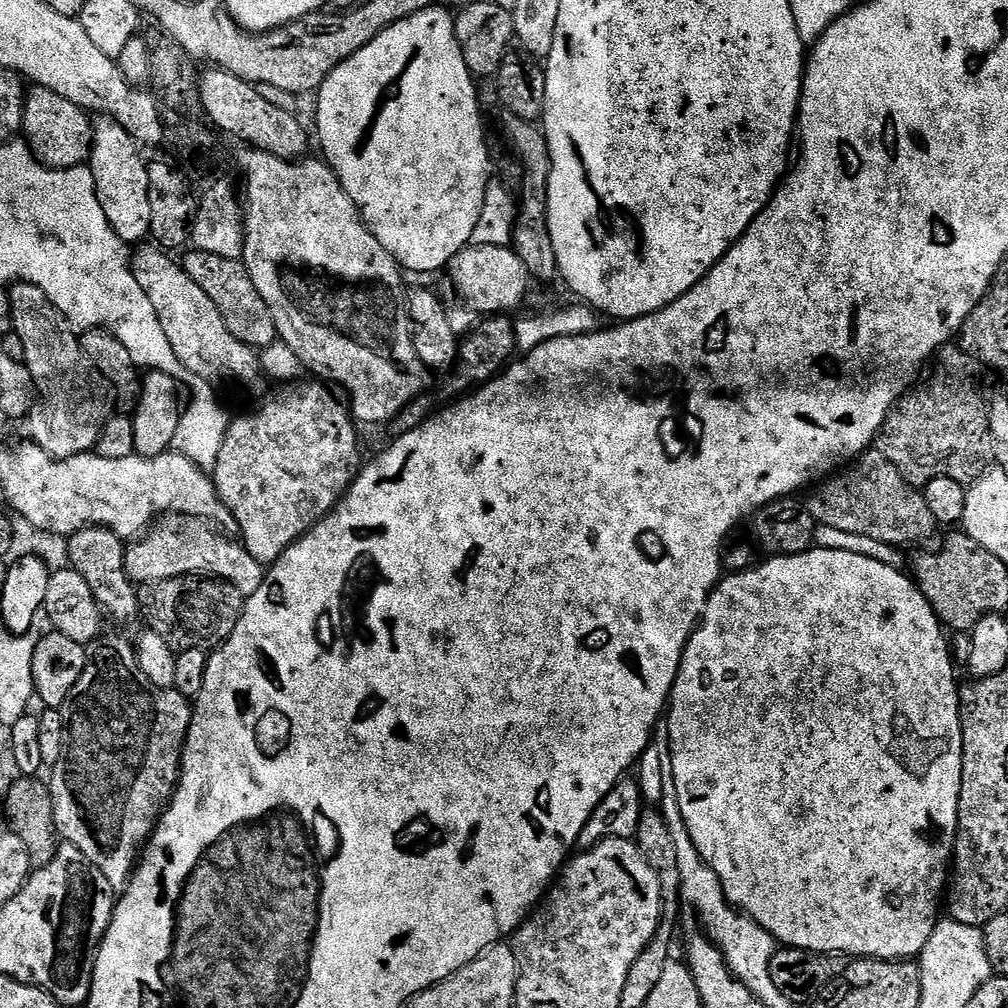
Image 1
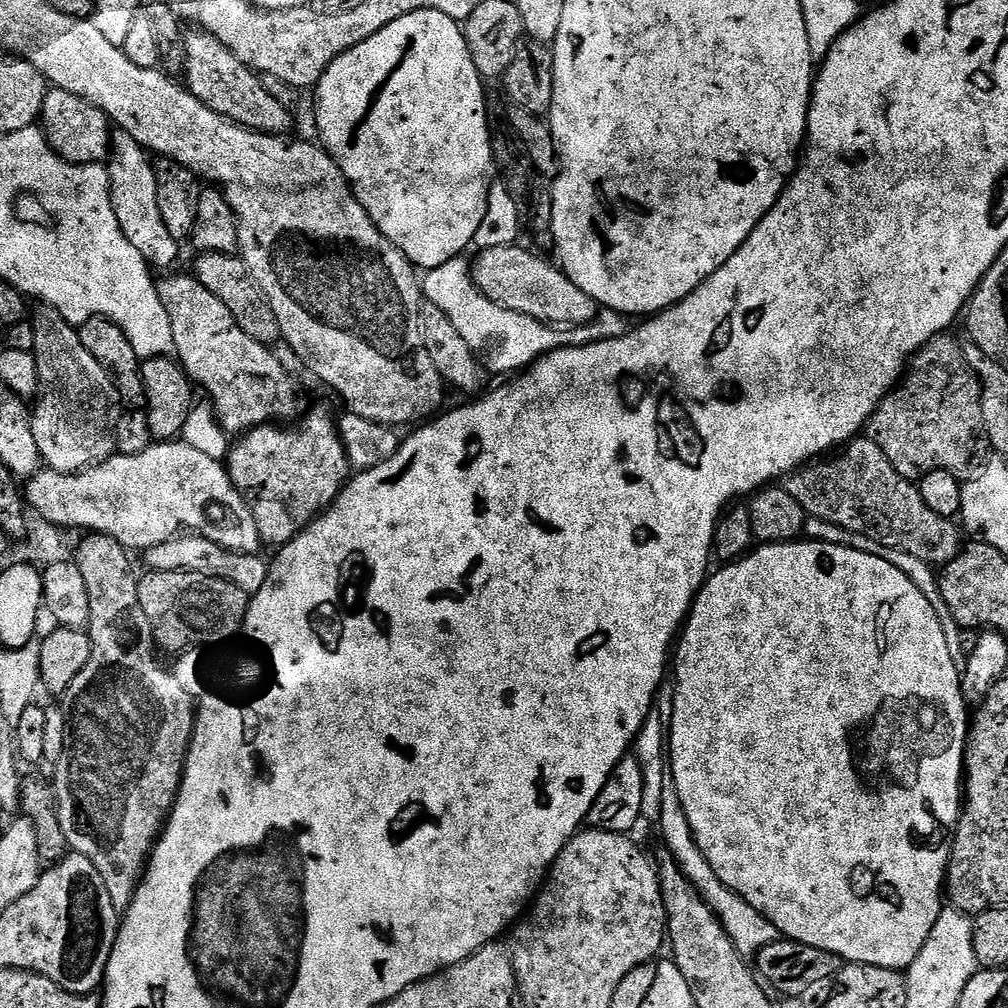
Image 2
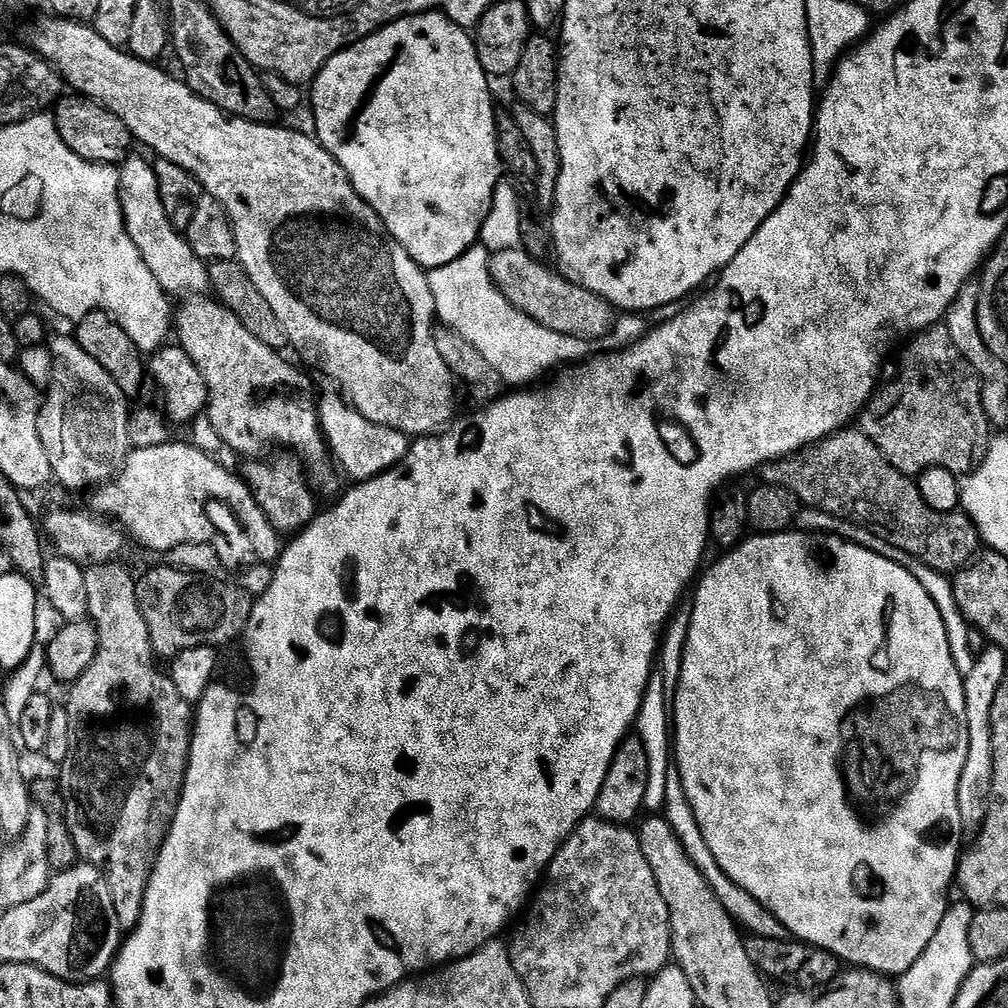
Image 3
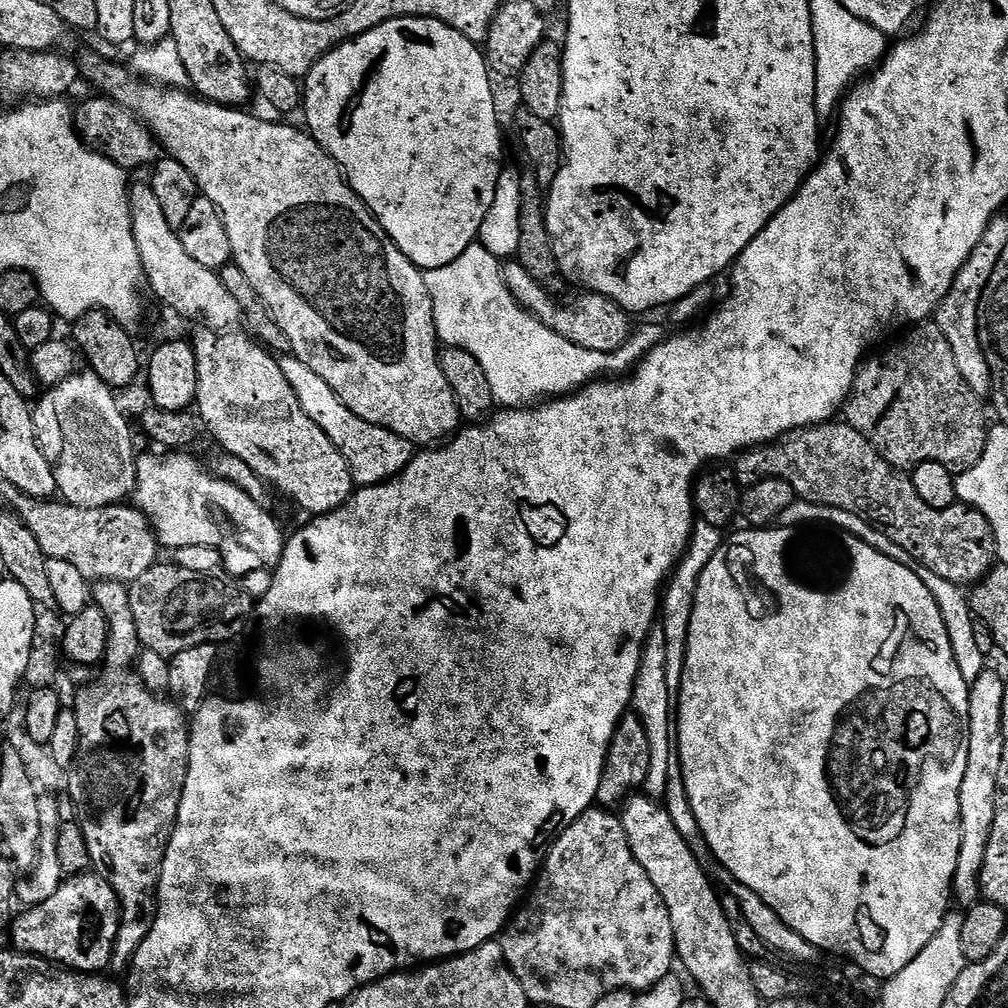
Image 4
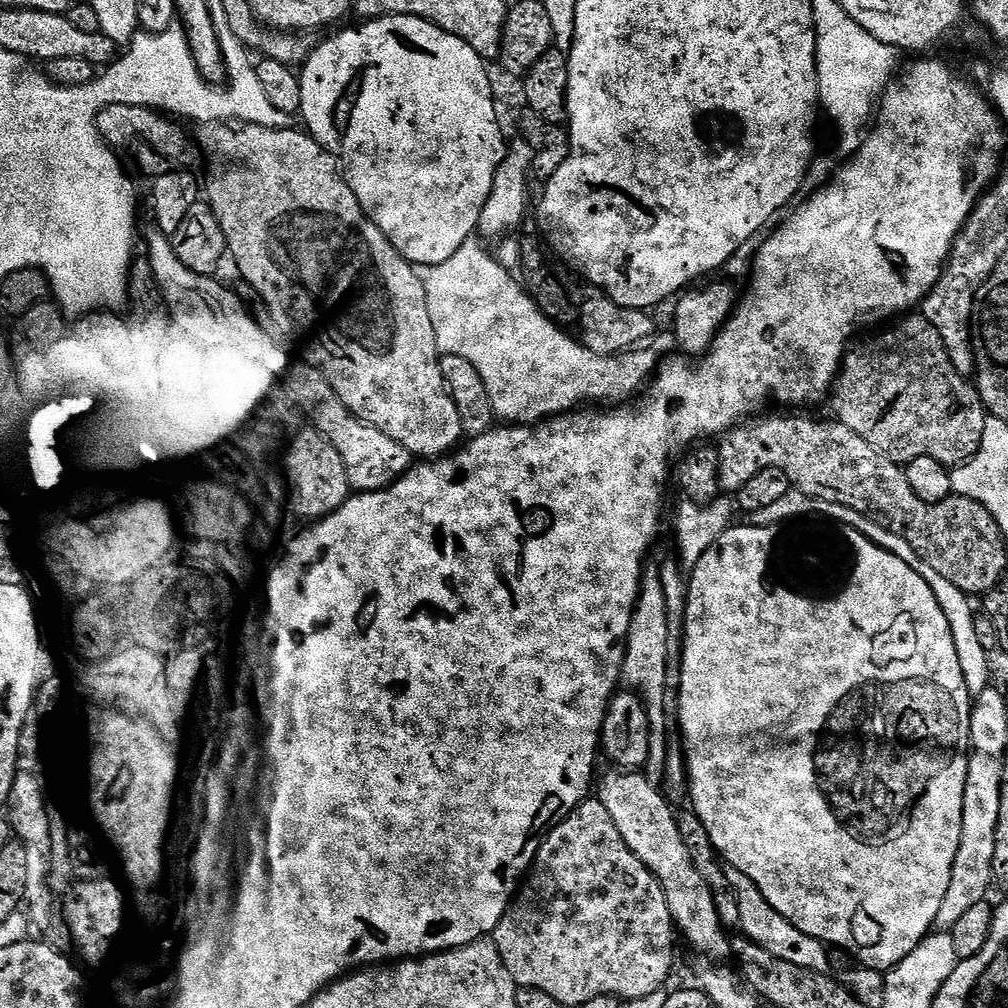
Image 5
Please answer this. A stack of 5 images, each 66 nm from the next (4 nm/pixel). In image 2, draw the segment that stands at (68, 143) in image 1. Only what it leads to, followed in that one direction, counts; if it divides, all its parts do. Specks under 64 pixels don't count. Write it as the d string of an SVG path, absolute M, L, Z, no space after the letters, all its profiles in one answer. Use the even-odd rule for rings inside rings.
M49 87L46 98L42 102L39 123L43 127L48 145L67 164L94 164L109 159L113 125L103 110L90 106L90 102L78 98L78 94Z

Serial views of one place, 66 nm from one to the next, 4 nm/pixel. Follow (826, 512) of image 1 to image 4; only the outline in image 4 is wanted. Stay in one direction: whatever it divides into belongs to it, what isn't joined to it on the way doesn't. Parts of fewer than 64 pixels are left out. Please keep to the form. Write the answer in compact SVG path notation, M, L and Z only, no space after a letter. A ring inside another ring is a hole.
M836 423L813 424L810 428L797 428L796 431L770 444L761 444L759 448L739 453L734 460L736 483L741 489L746 489L757 484L759 480L790 482L799 499L860 515L886 538L902 546L908 554L912 554L918 563L934 571L939 577L946 578L948 582L959 586L979 584L981 578L992 571L997 563L996 539L988 519L977 508L959 502L951 504L946 510L934 510L934 506L926 506L926 502L918 498L918 490L914 490L912 477L907 471L895 468L893 464L886 462L886 458L878 454L875 446L848 423Z

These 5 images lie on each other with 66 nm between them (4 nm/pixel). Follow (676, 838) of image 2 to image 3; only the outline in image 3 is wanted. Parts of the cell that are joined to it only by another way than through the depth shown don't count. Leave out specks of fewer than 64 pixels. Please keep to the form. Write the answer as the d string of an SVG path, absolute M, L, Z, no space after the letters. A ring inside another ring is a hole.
M675 762L670 766L670 774L666 774L666 802L662 815L665 820L670 822L670 830L674 830L674 834L682 842L686 854L690 856L690 862L694 862L694 866L698 866L702 878L706 878L706 882L710 882L710 890L714 890L718 902L722 902L722 906L741 929L749 928L749 933L769 938L780 938L785 935L784 927L780 925L778 918L774 918L774 914L770 914L770 910L766 910L766 906L762 906L762 902L758 902L758 898L750 898L750 894L746 894L746 890L742 890L742 886L738 886L736 882L730 882L730 878L722 870L722 866L718 866L714 854L710 851L710 846L706 846L706 840L702 838L702 832L698 830L698 820L694 818L694 810L690 810L690 802L686 798L686 790L682 786L680 771Z

